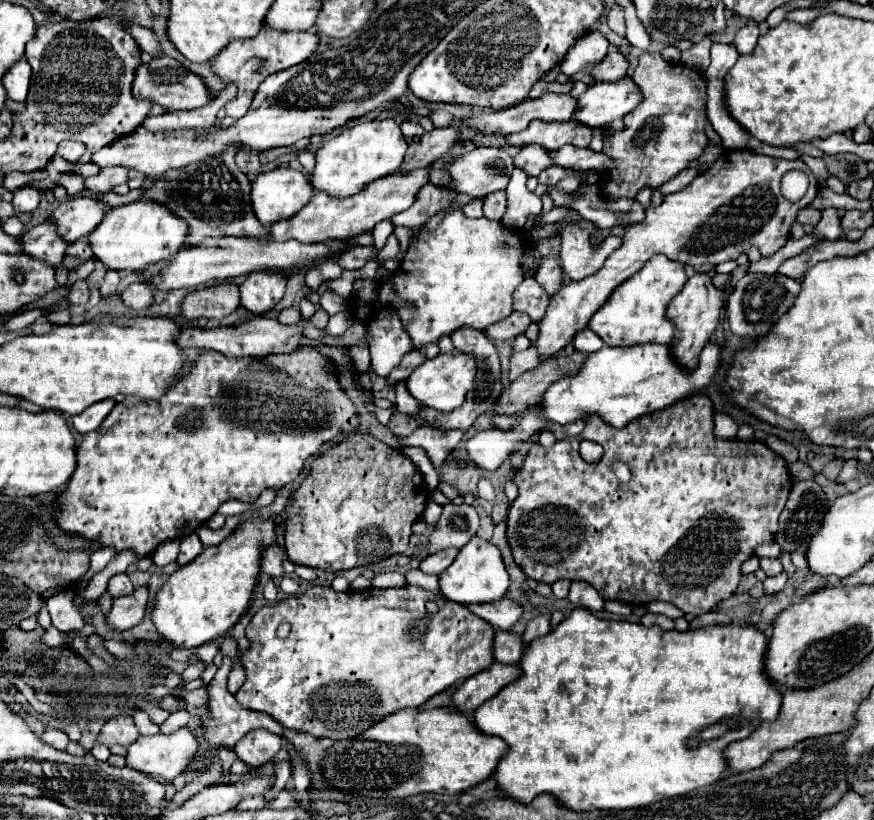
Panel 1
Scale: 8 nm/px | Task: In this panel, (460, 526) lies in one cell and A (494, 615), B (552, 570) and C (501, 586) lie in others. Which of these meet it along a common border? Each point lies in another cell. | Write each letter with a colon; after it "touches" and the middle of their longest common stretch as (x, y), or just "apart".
A: apart
B: apart
C: touches (467, 542)

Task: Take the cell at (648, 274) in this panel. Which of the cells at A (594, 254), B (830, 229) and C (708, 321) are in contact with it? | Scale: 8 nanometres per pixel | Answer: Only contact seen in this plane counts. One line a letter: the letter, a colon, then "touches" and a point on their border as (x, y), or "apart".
A: apart
B: apart
C: touches (667, 307)

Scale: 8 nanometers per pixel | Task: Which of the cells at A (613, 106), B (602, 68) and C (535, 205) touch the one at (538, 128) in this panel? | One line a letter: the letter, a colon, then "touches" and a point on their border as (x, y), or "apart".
A: touches (583, 123)
B: apart
C: apart

